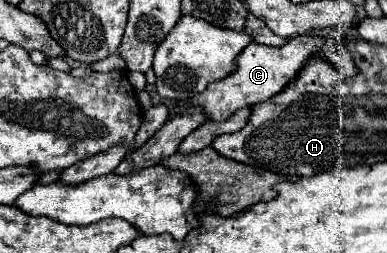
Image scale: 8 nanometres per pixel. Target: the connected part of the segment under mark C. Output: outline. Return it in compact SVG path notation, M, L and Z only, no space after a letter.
M304 34L304 36L296 36L296 38L288 40L284 46L278 46L278 48L252 42L236 58L238 60L238 70L234 74L226 76L224 80L212 82L206 88L204 94L192 98L188 104L204 104L204 108L208 112L208 118L226 120L236 110L260 104L260 102L268 100L270 96L276 96L278 92L282 92L300 74L300 70L306 66L306 62L310 58L328 60L340 72L342 78L352 78L352 76L358 74L358 68L354 64L354 58L352 58L350 50L346 48L346 44L340 44L340 40L336 40L336 38L322 38L322 36Z

